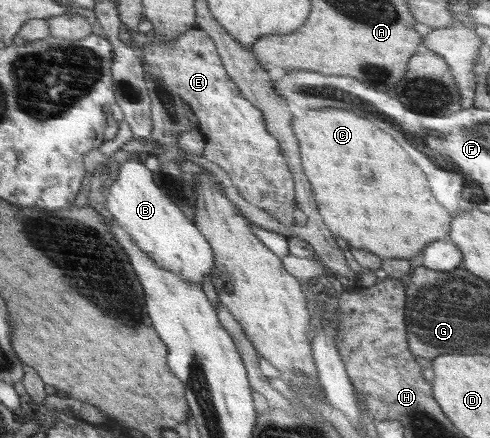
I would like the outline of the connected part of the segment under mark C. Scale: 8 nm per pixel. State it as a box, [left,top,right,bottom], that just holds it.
[292,108,453,262]

